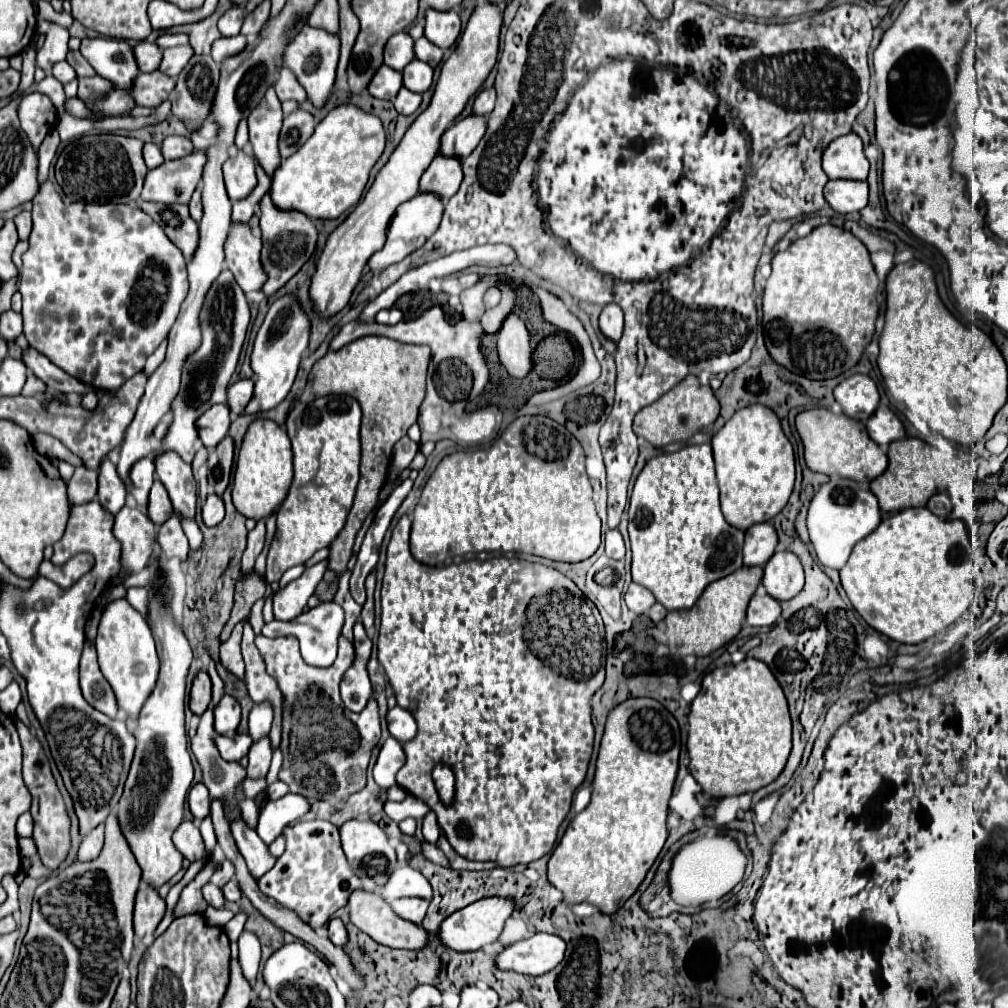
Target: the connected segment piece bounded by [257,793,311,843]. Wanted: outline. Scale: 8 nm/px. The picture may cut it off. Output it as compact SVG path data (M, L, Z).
M287 793L277 801L267 801L257 825L259 837L265 843L271 843L277 835L281 835L285 827L293 825L297 819L309 813L309 809L311 809L311 803L297 793Z

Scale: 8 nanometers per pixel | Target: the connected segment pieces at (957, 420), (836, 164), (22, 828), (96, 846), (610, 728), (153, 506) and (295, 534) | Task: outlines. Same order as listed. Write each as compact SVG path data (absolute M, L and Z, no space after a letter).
M917 259L895 265L887 275L885 291L887 291L887 313L885 329L879 337L881 353L877 363L887 389L897 401L905 403L909 411L927 421L927 425L933 431L939 431L945 439L961 445L973 445L989 431L995 413L1007 401L1007 365L1001 351L997 347L991 347L989 341L985 347L981 347L981 351L977 351L977 345L981 345L983 331L979 327L971 327L973 335L969 335L969 327L959 323L947 311L947 307L939 299L933 269L929 265Z
M857 133L841 135L823 151L823 171L829 179L859 179L865 181L869 161L863 155L863 141Z
M23 813L17 821L17 835L19 837L31 837L31 831L33 831L33 819L31 819L31 813Z
M103 825L95 827L87 837L83 837L81 845L79 845L79 859L89 861L95 859L103 849Z
M627 699L625 703L617 705L609 717L607 717L607 725L605 725L605 735L601 739L601 747L599 747L599 757L597 757L597 771L595 771L595 779L593 779L593 795L591 795L591 803L569 823L565 835L561 837L561 841L557 843L551 859L549 859L549 883L553 887L557 887L563 893L563 901L567 905L575 905L575 903L591 903L595 907L599 907L603 913L615 913L641 885L641 881L645 879L647 871L651 869L651 865L655 863L657 855L661 853L665 839L667 839L667 805L669 805L669 797L673 793L673 785L675 785L675 777L677 777L677 769L679 769L679 753L681 753L681 733L679 733L679 725L675 721L675 717L655 699Z
M155 479L151 493L149 493L149 503L147 503L147 515L155 525L163 525L171 515L173 515L173 505L169 495L165 493L165 487L159 479Z
M327 395L311 403L297 403L293 407L287 419L287 433L293 445L295 477L285 501L277 511L277 535L267 555L267 571L265 571L267 583L279 581L289 567L303 565L315 551L329 547L329 543L343 529L359 481L359 427L361 427L361 407L349 395Z

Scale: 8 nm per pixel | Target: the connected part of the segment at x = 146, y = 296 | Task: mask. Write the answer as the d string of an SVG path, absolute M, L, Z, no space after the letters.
M47 181L39 187L37 195L33 197L33 231L29 235L29 249L23 255L23 269L19 275L19 293L23 295L23 335L27 337L29 345L35 347L39 353L49 357L57 367L61 367L71 377L77 377L81 383L89 383L97 391L115 391L119 389L127 379L143 371L145 359L159 347L159 343L169 335L169 329L173 327L179 307L187 295L189 283L187 283L187 263L183 253L169 243L169 237L163 233L163 229L149 219L137 205L95 205L95 203L71 203L65 205L55 187Z

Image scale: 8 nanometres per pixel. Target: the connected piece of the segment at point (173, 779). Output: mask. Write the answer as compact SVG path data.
M161 585L161 589L153 589L153 591L163 593L151 597L149 617L147 617L153 627L161 671L159 671L155 691L145 701L139 715L137 729L133 733L137 739L137 749L125 783L125 791L119 801L117 819L119 819L121 833L125 835L129 849L143 871L143 881L159 889L183 867L183 855L175 849L171 835L183 821L185 797L193 783L193 765L187 749L185 711L183 711L185 681L187 681L187 671L193 653L181 627L175 627L173 613L171 613L171 587Z

